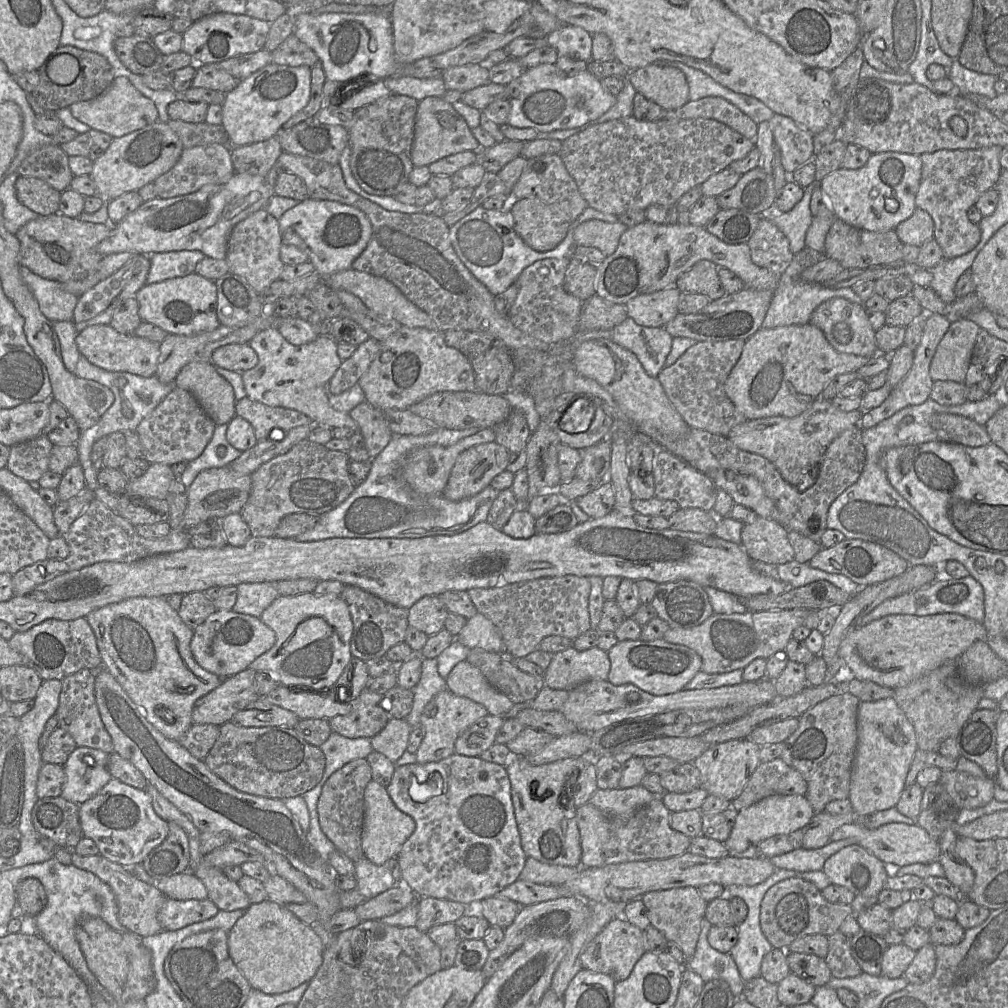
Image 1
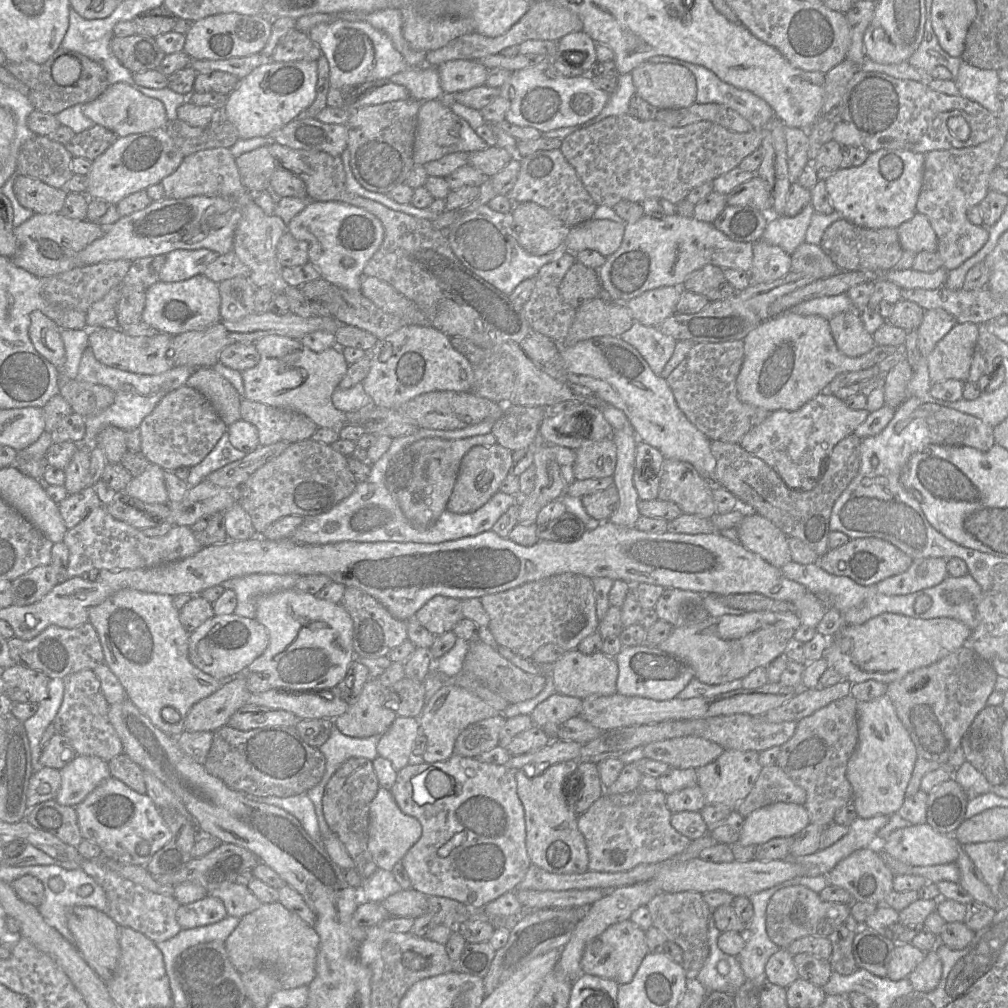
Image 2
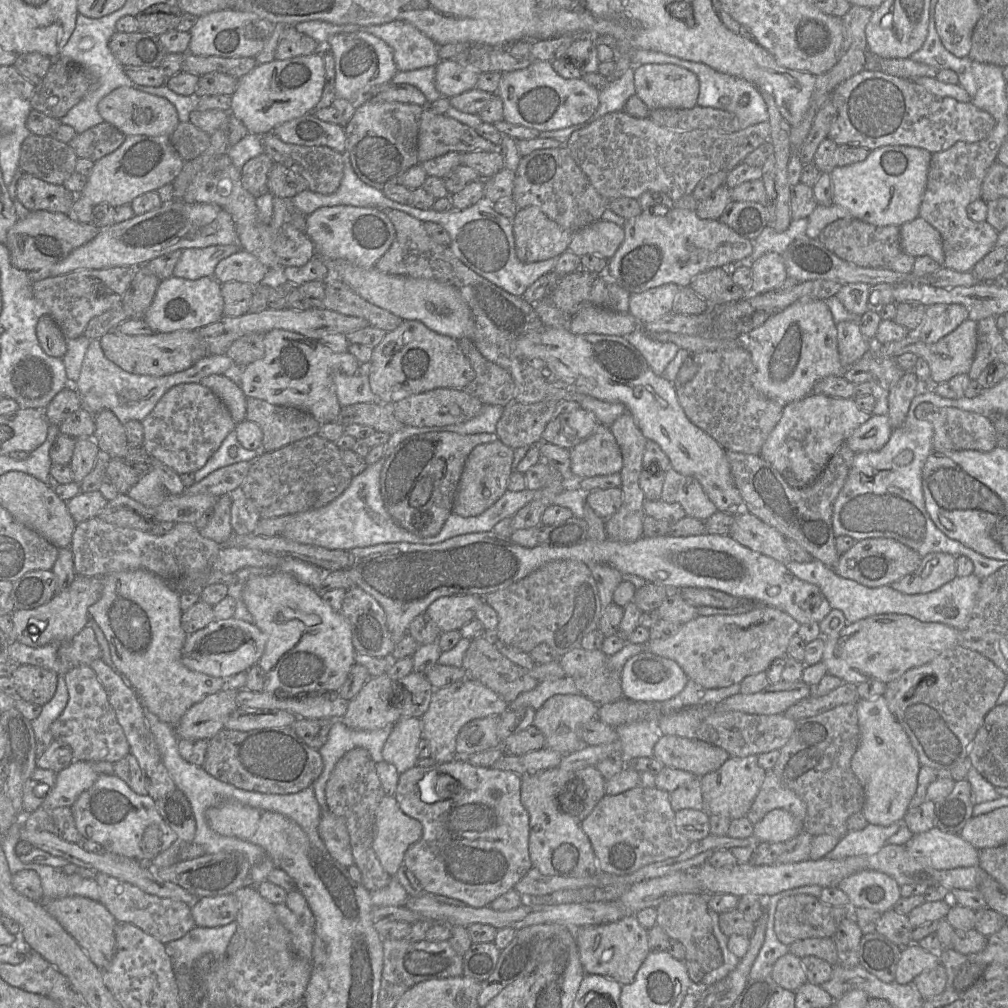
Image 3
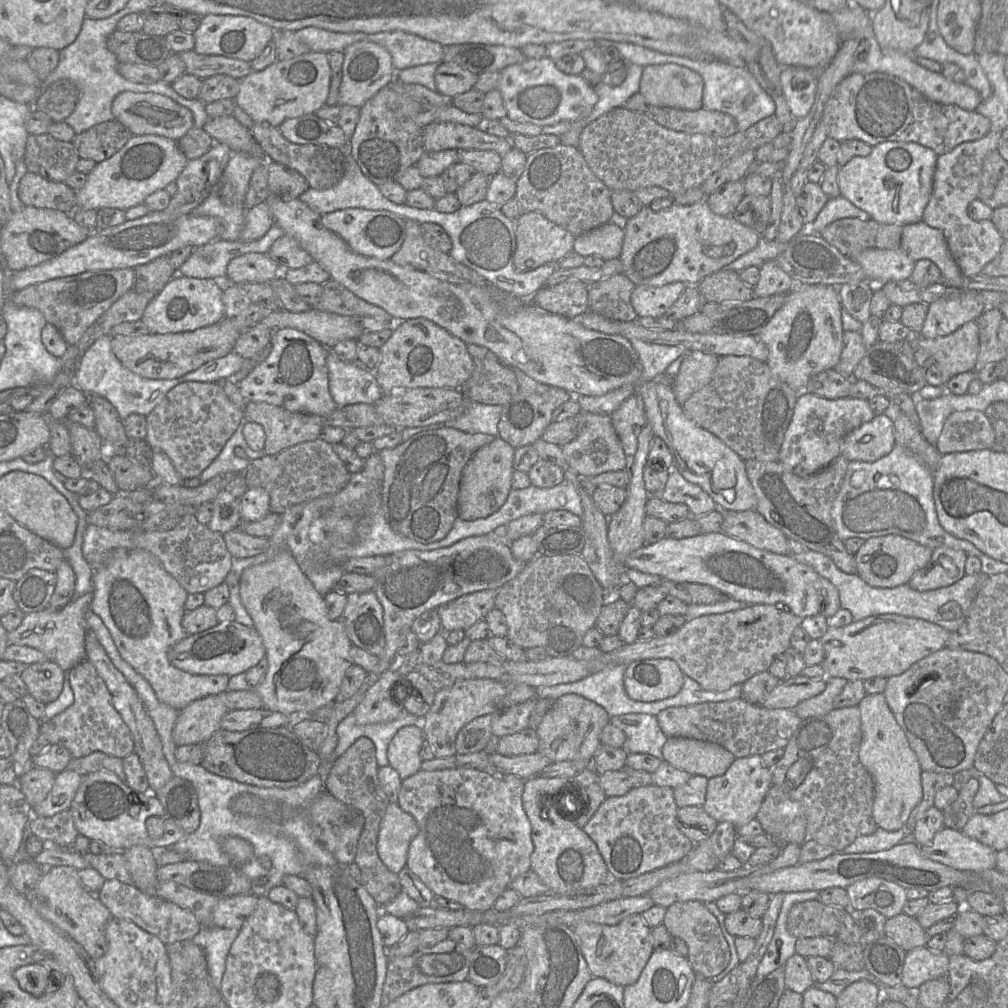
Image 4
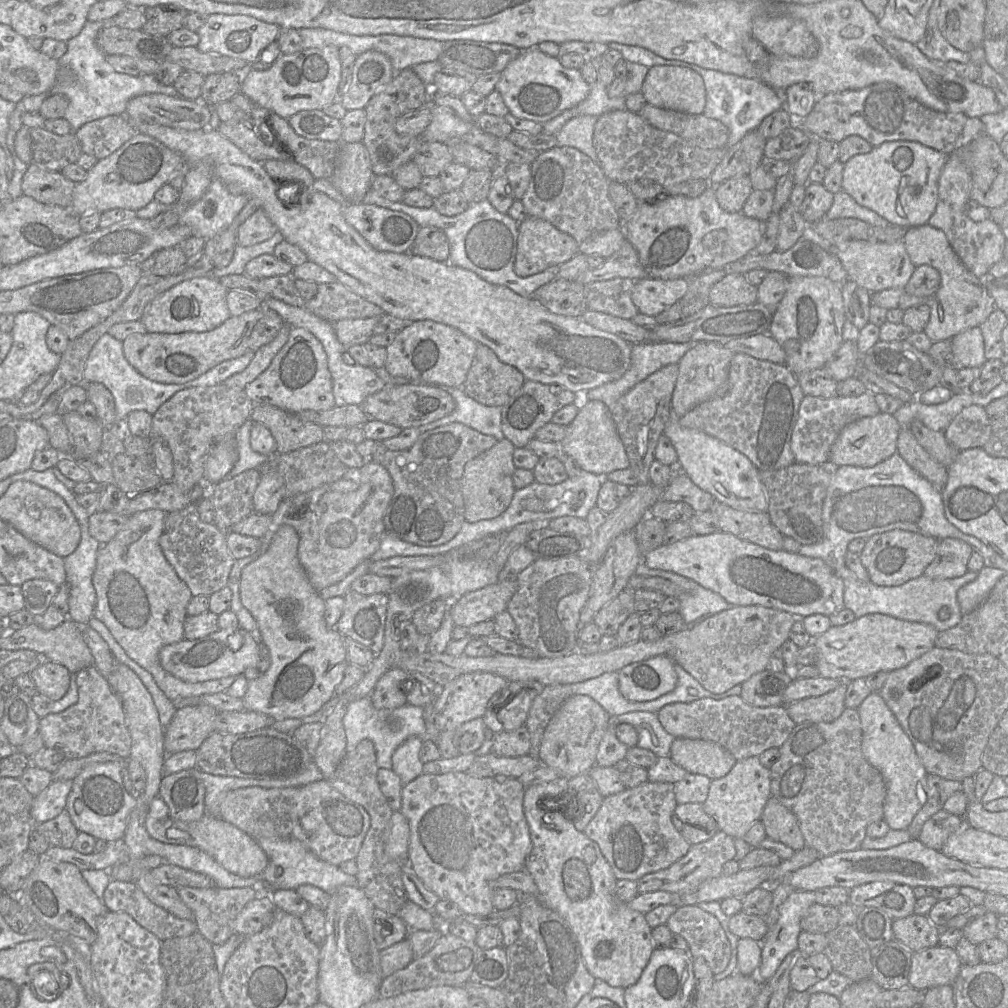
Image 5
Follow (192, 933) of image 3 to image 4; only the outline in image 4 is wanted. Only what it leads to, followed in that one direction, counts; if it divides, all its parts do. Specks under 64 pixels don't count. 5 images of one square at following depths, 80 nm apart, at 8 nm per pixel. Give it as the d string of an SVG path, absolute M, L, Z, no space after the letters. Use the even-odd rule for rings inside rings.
M203 927L191 939L204 950L210 979L219 991L227 955L238 933L235 928Z

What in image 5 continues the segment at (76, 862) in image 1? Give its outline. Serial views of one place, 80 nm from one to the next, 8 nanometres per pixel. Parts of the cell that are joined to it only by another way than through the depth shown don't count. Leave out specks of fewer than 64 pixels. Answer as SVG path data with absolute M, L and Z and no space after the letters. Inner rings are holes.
M112 880L103 894L108 911L124 911L162 942L197 931L194 920L181 919L153 903L135 882Z

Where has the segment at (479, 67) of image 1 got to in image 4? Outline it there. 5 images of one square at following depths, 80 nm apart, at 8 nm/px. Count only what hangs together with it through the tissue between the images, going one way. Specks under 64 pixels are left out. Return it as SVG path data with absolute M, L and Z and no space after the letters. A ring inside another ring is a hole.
M439 63L435 73L436 91L454 98L474 88L478 75L457 65Z

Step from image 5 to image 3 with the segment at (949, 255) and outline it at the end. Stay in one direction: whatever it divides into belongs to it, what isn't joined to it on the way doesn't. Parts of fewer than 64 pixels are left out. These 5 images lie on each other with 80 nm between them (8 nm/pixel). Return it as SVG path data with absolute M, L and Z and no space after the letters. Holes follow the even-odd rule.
M920 216L900 226L900 247L914 258L929 256L940 267L944 265L942 239L939 232ZM934 304L926 308L924 321L916 334L925 343L936 343L967 319L968 311L963 305Z

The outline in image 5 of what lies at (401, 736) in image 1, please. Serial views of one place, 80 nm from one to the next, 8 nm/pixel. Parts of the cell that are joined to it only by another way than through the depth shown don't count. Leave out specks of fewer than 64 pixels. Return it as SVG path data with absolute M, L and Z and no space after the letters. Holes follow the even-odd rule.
M412 736L405 740L392 755L392 770L399 776L403 785L423 773L420 750L424 739Z

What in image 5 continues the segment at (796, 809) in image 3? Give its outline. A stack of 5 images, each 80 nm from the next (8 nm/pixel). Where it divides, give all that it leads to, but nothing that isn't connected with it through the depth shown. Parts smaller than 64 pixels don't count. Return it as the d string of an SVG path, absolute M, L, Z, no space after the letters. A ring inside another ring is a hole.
M771 796L761 815L768 838L783 843L798 851L806 847L806 843L795 814Z

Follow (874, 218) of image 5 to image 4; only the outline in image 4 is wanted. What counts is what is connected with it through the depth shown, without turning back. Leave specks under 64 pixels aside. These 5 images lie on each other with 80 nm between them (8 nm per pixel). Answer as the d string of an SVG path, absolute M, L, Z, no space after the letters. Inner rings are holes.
M839 195L828 200L814 222L809 226L810 231L820 235L827 225L842 218L870 220L870 215Z

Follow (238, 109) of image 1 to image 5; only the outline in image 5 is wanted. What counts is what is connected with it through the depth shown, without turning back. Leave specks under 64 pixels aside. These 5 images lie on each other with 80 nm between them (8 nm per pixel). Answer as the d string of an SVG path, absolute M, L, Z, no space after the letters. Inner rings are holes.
M325 46L303 49L293 54L282 54L266 70L250 70L241 81L241 93L254 105L268 109L288 119L304 110L322 110L338 99L341 80L339 48Z

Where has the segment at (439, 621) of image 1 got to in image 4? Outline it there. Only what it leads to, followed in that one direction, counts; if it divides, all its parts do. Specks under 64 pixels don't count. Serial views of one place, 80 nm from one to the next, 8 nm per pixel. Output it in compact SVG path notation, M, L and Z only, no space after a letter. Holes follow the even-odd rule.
M482 590L463 595L437 608L442 630L466 630L495 608L497 590Z

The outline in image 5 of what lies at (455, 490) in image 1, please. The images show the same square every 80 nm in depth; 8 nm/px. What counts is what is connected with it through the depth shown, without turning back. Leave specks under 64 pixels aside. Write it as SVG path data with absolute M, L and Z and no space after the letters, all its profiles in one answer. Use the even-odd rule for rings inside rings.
M503 438L489 450L466 463L460 482L465 506L465 521L477 522L492 519L508 508L516 490L513 483L514 450L513 443Z

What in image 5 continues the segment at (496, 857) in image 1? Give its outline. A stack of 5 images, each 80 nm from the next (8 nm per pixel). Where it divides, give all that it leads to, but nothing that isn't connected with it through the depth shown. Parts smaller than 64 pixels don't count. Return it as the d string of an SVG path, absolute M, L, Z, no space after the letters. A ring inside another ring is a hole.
M449 772L446 774L426 774L403 785L401 791L400 811L406 817L410 828L409 865L425 887L440 899L455 903L463 913L486 915L494 910L493 894L495 880L508 873L518 872L525 868L525 861L532 848L530 831L523 811L525 786L517 778L478 778L466 772Z

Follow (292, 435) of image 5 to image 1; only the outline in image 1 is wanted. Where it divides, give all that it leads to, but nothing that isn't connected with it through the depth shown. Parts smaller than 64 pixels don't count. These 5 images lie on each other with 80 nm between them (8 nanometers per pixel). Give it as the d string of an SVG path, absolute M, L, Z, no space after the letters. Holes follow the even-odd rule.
M247 395L236 401L235 409L237 416L253 426L257 441L269 438L273 429L280 429L281 431L277 431L279 435L285 435L292 428L312 423L312 420L300 411L269 406L254 401Z

